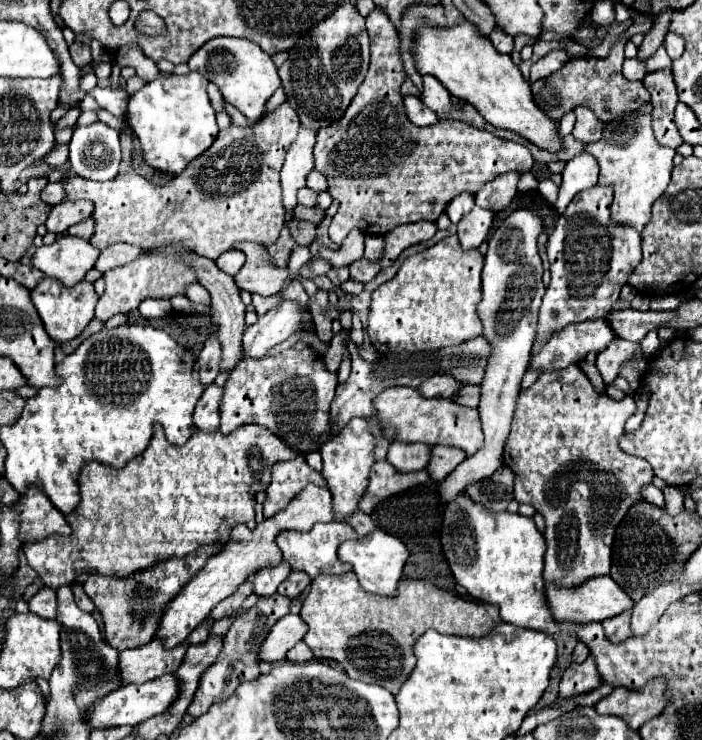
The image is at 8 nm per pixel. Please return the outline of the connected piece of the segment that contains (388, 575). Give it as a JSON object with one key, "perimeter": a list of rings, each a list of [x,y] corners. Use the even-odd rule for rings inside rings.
{"perimeter":[[[374,530],[364,540],[348,540],[338,548],[338,558],[342,562],[348,562],[360,582],[360,586],[366,592],[380,594],[380,596],[396,596],[398,582],[402,578],[402,568],[408,560],[408,548],[404,542],[392,534],[386,534],[382,530]]]}

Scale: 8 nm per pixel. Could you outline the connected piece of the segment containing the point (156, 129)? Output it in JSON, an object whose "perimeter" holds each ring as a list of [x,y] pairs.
{"perimeter":[[[190,72],[186,76],[164,74],[154,82],[144,84],[144,88],[130,96],[126,122],[140,142],[144,162],[156,172],[170,176],[180,174],[188,162],[204,154],[204,150],[208,150],[216,140],[218,124],[206,86],[208,80],[198,72]]]}

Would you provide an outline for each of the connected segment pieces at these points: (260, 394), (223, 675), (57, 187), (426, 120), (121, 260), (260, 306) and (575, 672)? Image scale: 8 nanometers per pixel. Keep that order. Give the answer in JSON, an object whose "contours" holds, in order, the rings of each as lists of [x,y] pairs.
{"contours":[[[[290,348],[262,360],[244,358],[224,384],[224,396],[220,400],[220,432],[230,434],[244,424],[258,424],[284,438],[288,446],[302,456],[318,452],[324,444],[320,442],[320,434],[328,430],[330,402],[336,386],[336,374],[326,370],[322,358],[312,348],[304,348],[302,352]]],[[[274,594],[268,598],[260,598],[250,610],[236,616],[230,630],[224,636],[224,644],[222,644],[222,650],[220,650],[216,662],[200,678],[200,686],[194,694],[194,700],[188,706],[188,714],[192,718],[202,716],[214,702],[222,702],[222,700],[230,698],[234,694],[234,690],[238,688],[238,682],[256,680],[260,676],[260,668],[258,668],[260,646],[262,646],[264,638],[268,636],[268,630],[272,630],[272,626],[286,614],[290,614],[290,600],[280,594]]],[[[64,178],[64,180],[60,180],[60,182],[48,182],[48,184],[44,186],[42,194],[40,194],[40,200],[44,200],[44,202],[46,202],[46,204],[50,204],[50,206],[60,204],[60,202],[66,198],[64,182],[66,182],[66,178]]],[[[406,96],[404,106],[408,118],[416,126],[434,126],[438,122],[438,116],[432,110],[428,110],[428,106],[424,106],[424,102],[418,96]]],[[[112,244],[112,246],[102,250],[102,254],[96,262],[96,268],[100,272],[106,272],[106,270],[112,270],[112,268],[124,266],[128,262],[134,262],[136,258],[140,258],[146,252],[148,250],[144,250],[144,248],[136,248],[136,246],[128,246],[128,244]]],[[[252,294],[252,304],[254,304],[254,310],[256,310],[256,314],[258,316],[262,316],[268,308],[272,308],[276,302],[278,302],[278,296],[270,296],[270,298],[262,298],[262,296],[258,296],[258,294]]],[[[588,656],[582,664],[572,664],[562,680],[560,680],[560,690],[558,696],[560,698],[572,698],[572,696],[580,696],[580,694],[588,694],[594,688],[600,686],[600,676],[598,676],[598,668],[594,664],[594,658]]]]}

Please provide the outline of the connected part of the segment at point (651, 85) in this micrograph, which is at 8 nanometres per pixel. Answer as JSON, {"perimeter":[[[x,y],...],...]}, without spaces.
{"perimeter":[[[670,70],[652,72],[646,74],[642,80],[646,90],[650,92],[650,104],[652,104],[652,126],[654,136],[662,146],[676,148],[684,140],[680,138],[676,124],[674,124],[674,106],[678,104],[678,92],[674,86],[674,78]]]}

